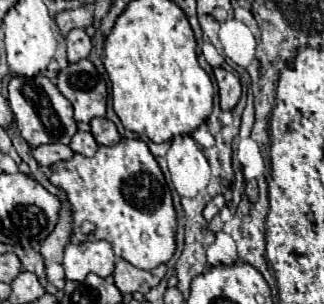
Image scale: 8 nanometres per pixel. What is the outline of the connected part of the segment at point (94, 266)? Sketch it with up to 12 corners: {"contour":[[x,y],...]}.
{"contour":[[105,240],[71,242],[65,248],[67,280],[89,272],[107,278],[115,254]]}

